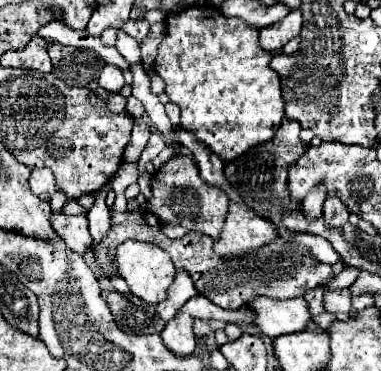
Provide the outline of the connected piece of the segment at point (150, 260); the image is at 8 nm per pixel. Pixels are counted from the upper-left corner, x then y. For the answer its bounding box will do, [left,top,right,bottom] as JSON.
[117,240,175,304]

